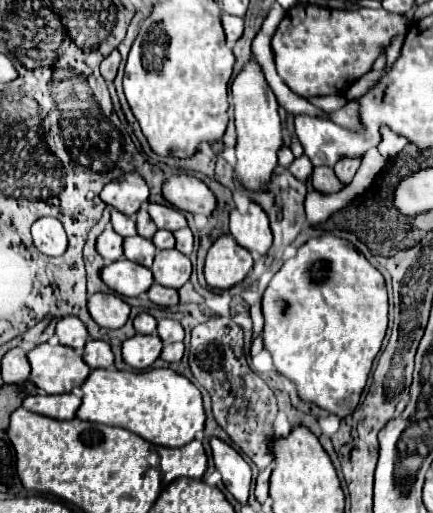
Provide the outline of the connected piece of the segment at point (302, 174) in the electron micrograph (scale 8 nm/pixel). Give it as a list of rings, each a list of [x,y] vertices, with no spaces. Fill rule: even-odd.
[[[302,154],[300,158],[294,158],[294,162],[290,164],[290,172],[298,178],[298,180],[302,180],[302,182],[306,182],[308,178],[310,178],[310,174],[312,174],[312,162],[306,158],[306,154]]]

